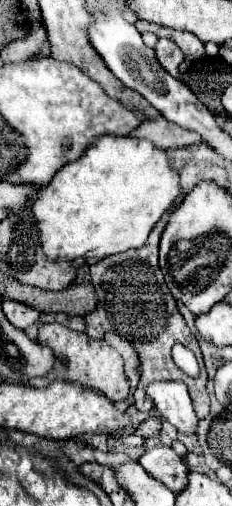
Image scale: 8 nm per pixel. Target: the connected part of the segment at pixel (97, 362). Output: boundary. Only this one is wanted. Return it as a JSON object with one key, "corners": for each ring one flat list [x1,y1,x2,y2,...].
{"corners":[[40,324,38,328,38,342,42,346,48,346,54,350,54,366,46,376,22,380,30,386,48,386,48,382,64,378,72,382,80,382,88,388,104,392,112,402,124,402,130,394,130,382,124,374,124,362,122,356,104,340,94,340,84,332,68,330,62,324]]}

